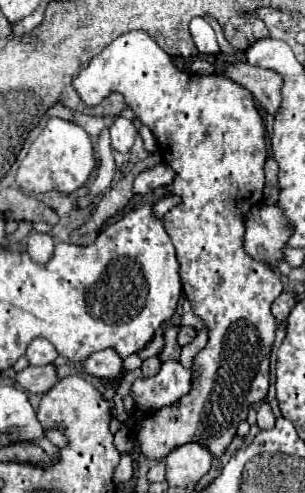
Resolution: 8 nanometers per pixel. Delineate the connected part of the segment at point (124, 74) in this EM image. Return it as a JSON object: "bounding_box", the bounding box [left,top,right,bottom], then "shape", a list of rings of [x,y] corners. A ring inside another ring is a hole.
{"bounding_box":[72,30,282,460],"shape":[[[142,30],[118,36],[80,70],[72,86],[88,108],[98,106],[108,94],[120,92],[136,118],[156,136],[158,152],[174,170],[174,182],[166,186],[166,192],[168,196],[180,198],[180,204],[164,216],[164,228],[176,248],[186,298],[194,314],[200,316],[208,328],[208,344],[194,358],[192,390],[178,400],[178,406],[164,406],[142,422],[136,434],[140,450],[150,460],[162,460],[182,444],[200,442],[214,456],[222,456],[236,434],[238,422],[246,418],[248,406],[260,402],[268,392],[268,358],[276,332],[270,304],[282,294],[280,276],[270,266],[250,258],[244,250],[244,216],[252,206],[264,200],[264,162],[268,154],[264,120],[252,94],[242,84],[218,74],[198,76],[178,70],[172,58]]]}

